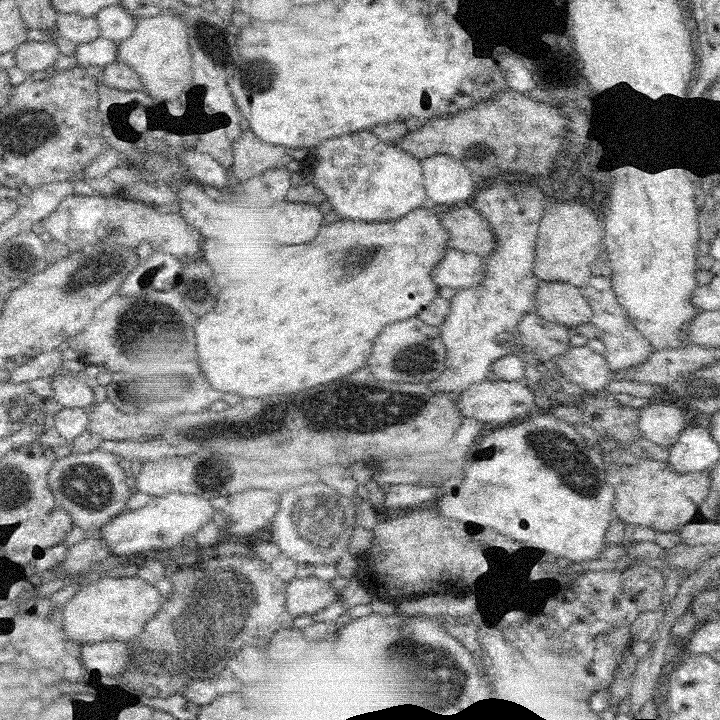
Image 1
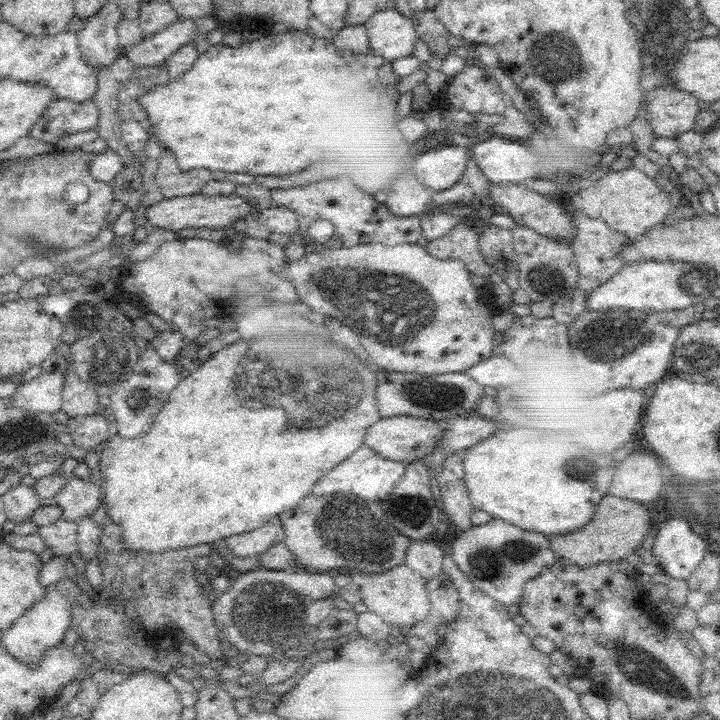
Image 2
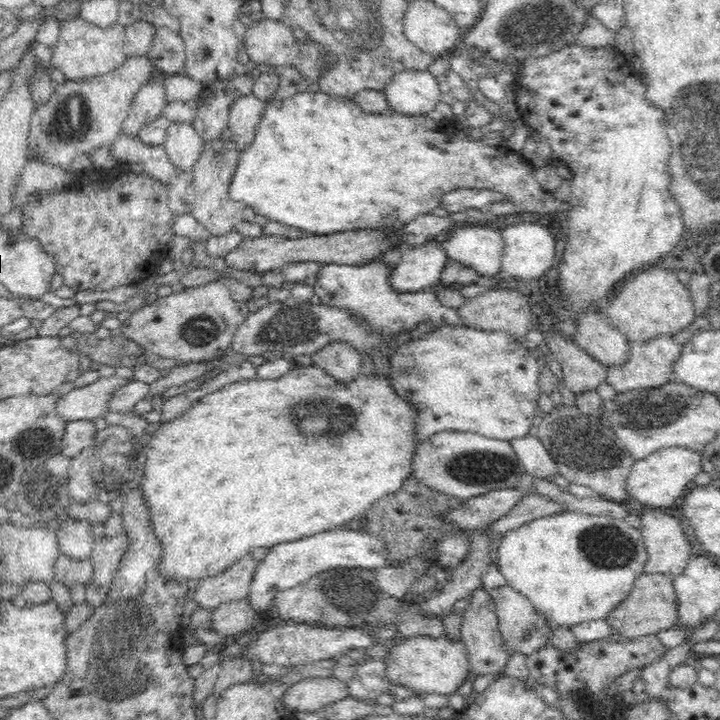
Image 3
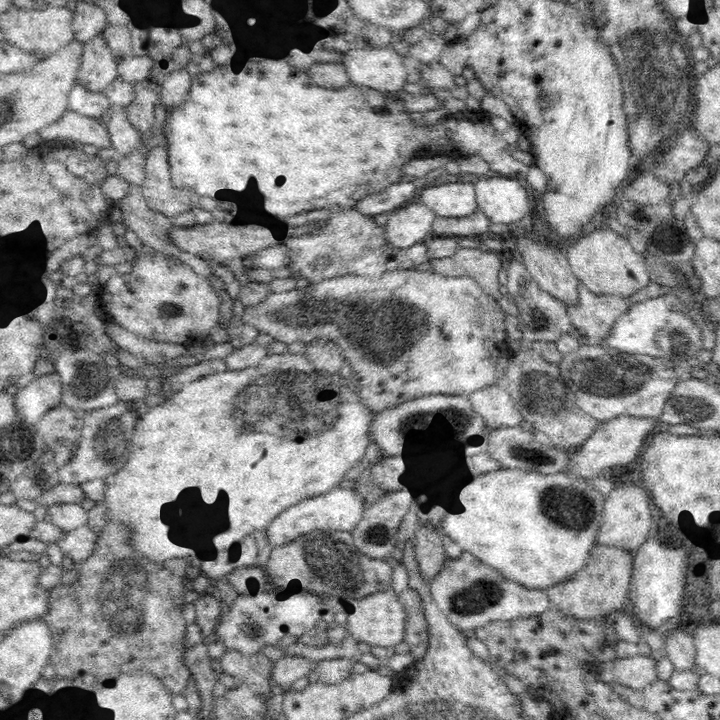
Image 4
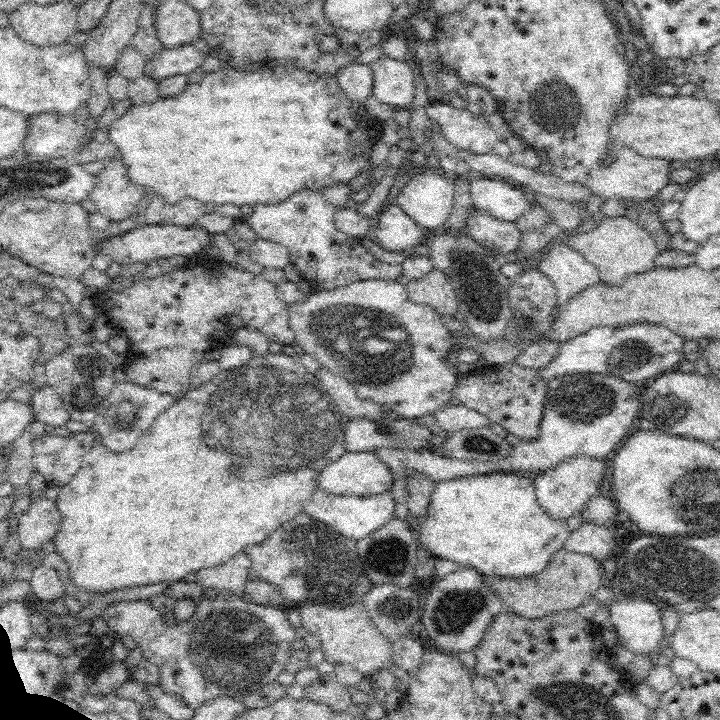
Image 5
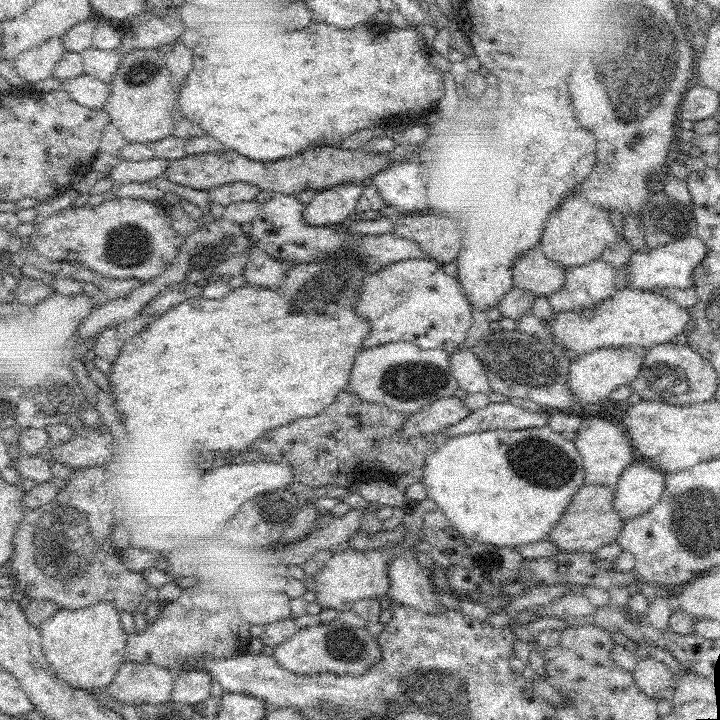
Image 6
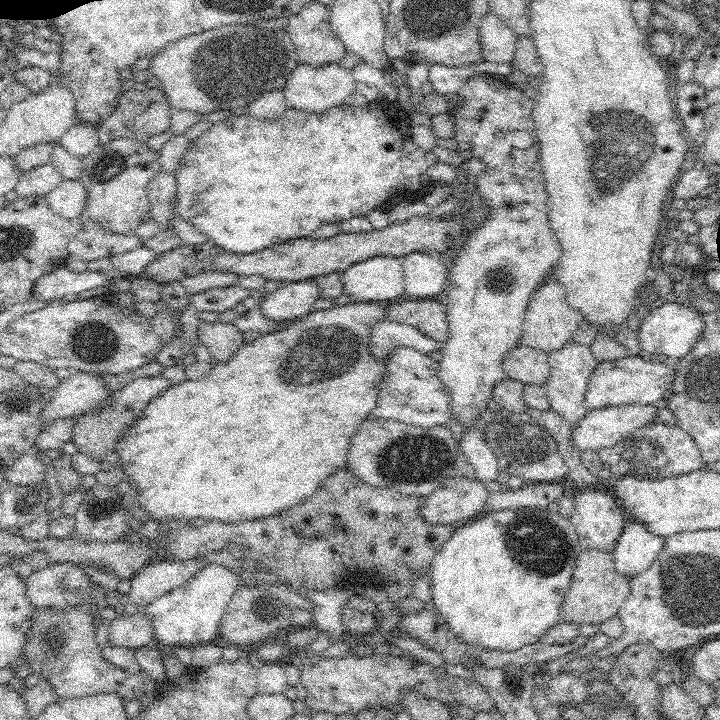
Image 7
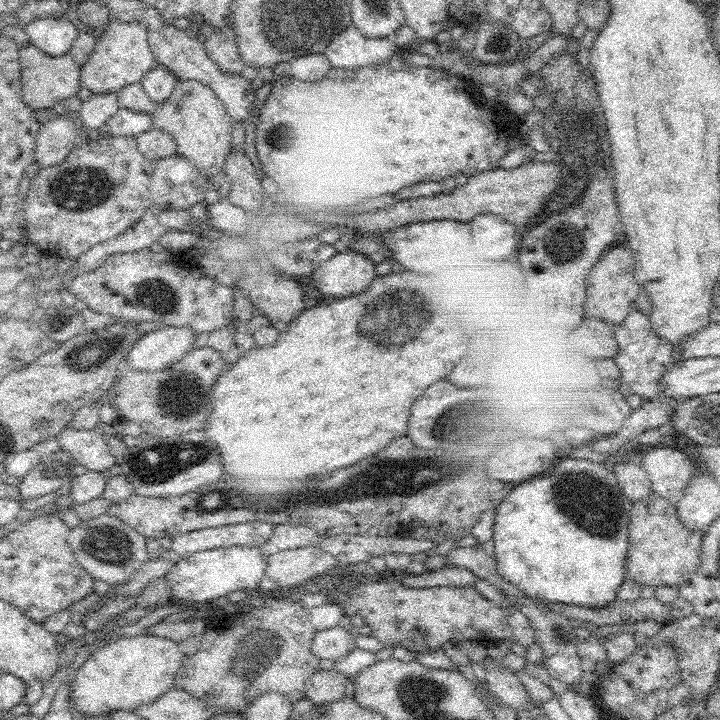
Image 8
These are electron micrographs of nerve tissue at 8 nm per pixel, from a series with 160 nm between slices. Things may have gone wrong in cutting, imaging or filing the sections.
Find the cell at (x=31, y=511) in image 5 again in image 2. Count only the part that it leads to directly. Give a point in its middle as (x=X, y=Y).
(x=81, y=498)

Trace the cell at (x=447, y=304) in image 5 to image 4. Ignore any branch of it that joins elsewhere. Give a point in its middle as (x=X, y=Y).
(x=483, y=264)

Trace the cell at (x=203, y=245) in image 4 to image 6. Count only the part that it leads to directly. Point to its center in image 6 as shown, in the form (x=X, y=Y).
(x=320, y=169)

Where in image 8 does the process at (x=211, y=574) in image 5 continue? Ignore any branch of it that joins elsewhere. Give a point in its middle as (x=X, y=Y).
(x=254, y=534)

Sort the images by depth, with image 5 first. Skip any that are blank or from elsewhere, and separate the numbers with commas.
5, 2, 4, 3, 6, 7, 8, 1

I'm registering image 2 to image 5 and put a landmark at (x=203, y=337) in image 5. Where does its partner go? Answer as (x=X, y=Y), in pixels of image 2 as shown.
(x=221, y=309)

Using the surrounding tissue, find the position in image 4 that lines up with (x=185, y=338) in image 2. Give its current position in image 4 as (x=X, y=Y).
(x=165, y=368)

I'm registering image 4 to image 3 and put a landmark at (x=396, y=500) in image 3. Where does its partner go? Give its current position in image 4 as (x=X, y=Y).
(x=363, y=465)

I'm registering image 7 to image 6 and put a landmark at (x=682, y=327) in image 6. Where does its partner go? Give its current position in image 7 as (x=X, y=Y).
(x=649, y=400)

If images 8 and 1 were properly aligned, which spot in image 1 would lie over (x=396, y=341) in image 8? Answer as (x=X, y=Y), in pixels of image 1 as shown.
(x=349, y=283)

